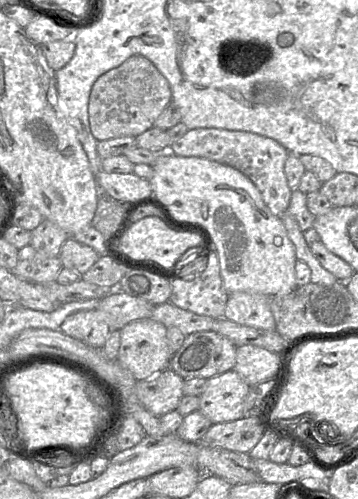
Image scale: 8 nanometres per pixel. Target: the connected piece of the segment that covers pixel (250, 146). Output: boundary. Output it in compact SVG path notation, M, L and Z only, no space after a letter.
M195 128L172 142L167 151L177 156L201 157L229 165L254 183L273 215L281 216L288 210L292 189L288 185L284 165L289 152L272 138L246 131Z

